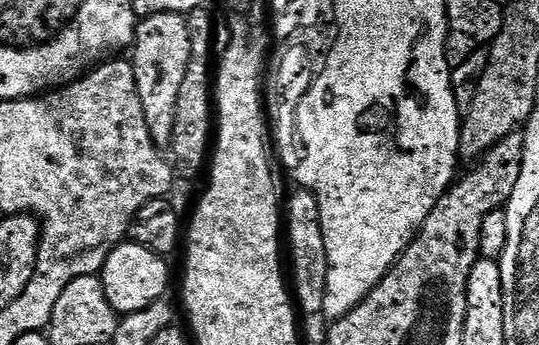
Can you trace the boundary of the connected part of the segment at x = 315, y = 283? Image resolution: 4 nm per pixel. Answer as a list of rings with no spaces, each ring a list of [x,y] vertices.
[[[296,189],[296,192],[286,199],[286,255],[287,258],[288,255],[292,258],[290,287],[294,292],[295,306],[308,315],[319,316],[324,309],[328,262],[326,261],[326,241],[322,237],[320,206],[310,191]]]

